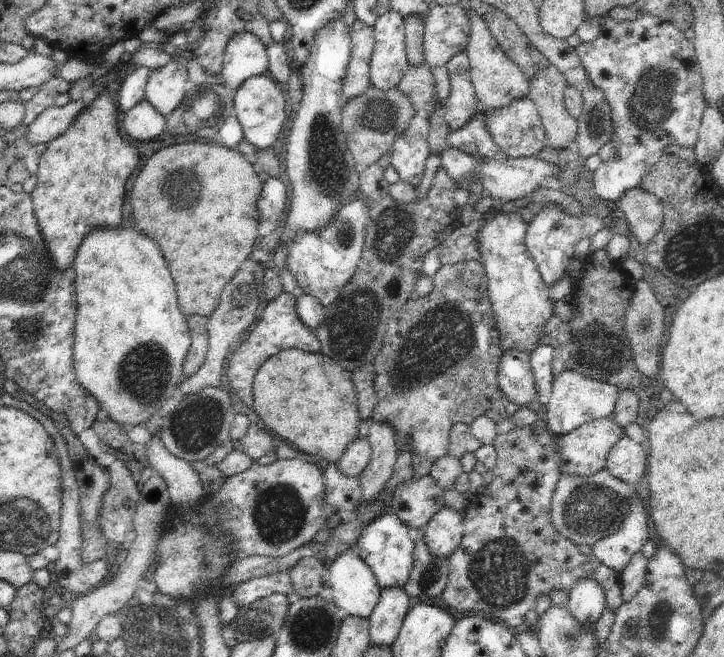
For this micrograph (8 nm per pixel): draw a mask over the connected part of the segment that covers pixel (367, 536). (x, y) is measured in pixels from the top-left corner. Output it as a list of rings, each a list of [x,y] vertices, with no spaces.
[[[390,511],[374,519],[359,536],[357,555],[372,569],[382,589],[404,588],[414,562],[415,541],[410,538],[409,528]]]

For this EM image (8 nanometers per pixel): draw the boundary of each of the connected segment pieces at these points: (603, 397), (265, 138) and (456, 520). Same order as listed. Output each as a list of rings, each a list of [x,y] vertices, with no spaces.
[[[572,369],[561,372],[551,386],[551,397],[547,404],[547,422],[543,423],[553,435],[562,437],[585,422],[610,417],[615,409],[621,390],[609,382],[599,381]]]
[[[263,73],[247,78],[235,91],[233,113],[243,128],[244,139],[257,149],[273,146],[278,134],[291,118],[291,110],[285,90]]]
[[[444,506],[425,526],[423,541],[433,557],[448,559],[463,535],[463,514]]]

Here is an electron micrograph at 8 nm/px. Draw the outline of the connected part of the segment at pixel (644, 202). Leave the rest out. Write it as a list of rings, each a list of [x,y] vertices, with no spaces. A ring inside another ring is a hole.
[[[641,186],[626,192],[616,204],[624,212],[627,224],[639,243],[646,248],[663,227],[664,204]]]

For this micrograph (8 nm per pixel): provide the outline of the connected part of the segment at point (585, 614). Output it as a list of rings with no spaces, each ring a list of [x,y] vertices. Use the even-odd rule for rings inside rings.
[[[580,579],[569,592],[566,608],[582,627],[592,627],[605,609],[605,592],[594,579]]]

